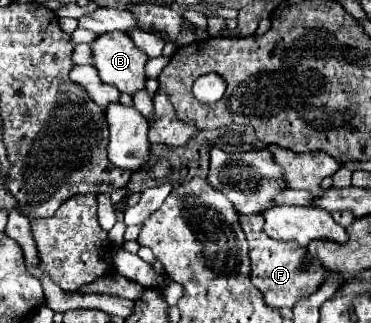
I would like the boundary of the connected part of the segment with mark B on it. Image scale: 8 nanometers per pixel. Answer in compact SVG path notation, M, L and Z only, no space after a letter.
M104 33L94 41L92 51L94 67L104 83L128 95L146 87L148 55L140 51L130 37L124 37L124 33Z

